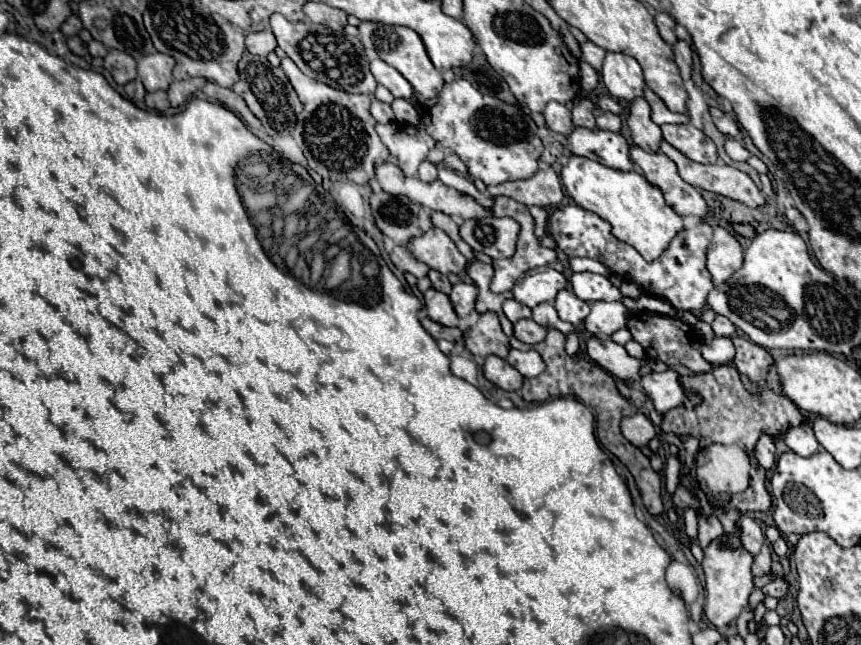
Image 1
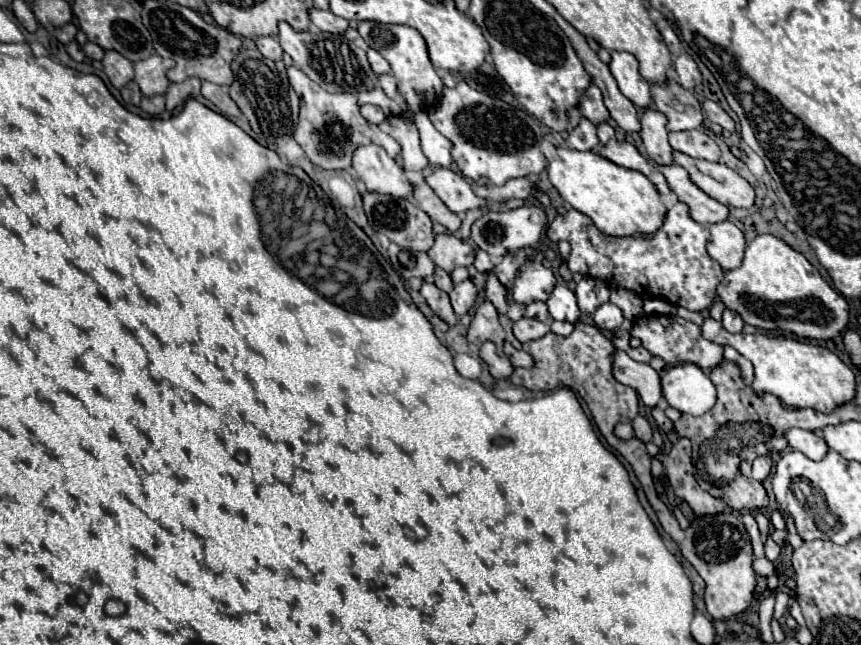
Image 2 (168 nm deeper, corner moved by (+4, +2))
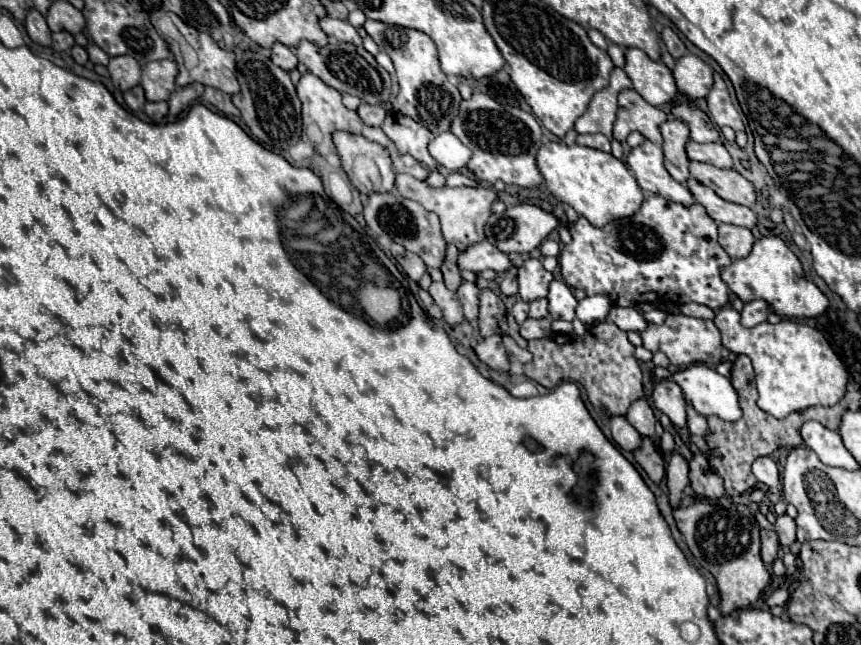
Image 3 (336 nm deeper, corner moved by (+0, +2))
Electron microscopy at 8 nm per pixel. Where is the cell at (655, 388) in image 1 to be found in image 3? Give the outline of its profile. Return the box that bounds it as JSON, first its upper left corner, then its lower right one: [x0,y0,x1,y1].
[669,363,741,421]

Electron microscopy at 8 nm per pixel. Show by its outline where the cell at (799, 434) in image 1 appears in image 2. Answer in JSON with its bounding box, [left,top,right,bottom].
[785,427,829,461]

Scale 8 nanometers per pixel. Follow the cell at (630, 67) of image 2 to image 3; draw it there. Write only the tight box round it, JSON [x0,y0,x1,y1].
[623,49,677,107]

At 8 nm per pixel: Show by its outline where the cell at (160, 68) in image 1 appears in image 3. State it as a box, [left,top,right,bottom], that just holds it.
[141,59,177,101]

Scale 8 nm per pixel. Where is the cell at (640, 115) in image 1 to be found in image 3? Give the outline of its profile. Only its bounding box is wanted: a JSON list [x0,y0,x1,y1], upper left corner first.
[659,119,689,183]

